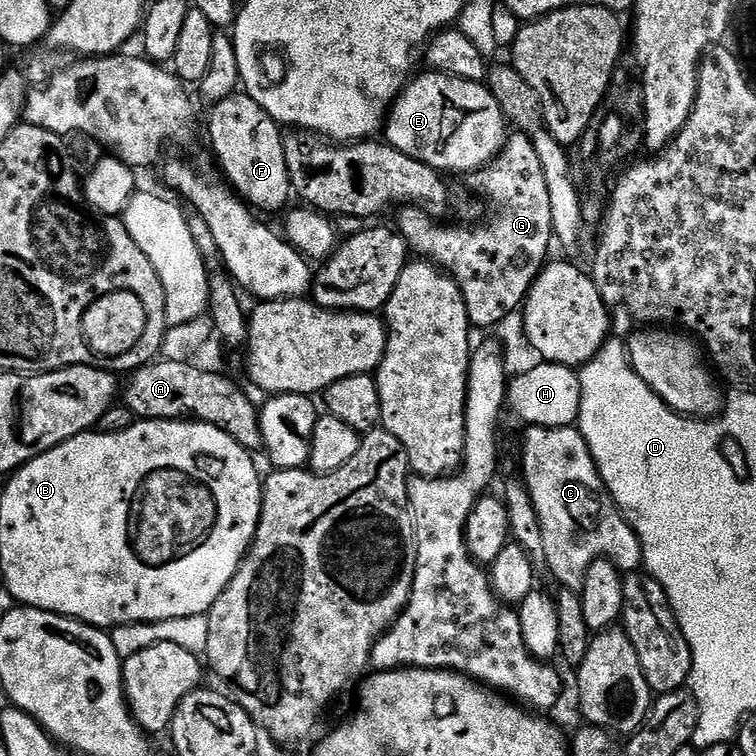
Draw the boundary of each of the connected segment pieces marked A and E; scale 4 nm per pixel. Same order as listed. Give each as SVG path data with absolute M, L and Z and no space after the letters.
M161 359L160 364L148 364L132 376L128 384L128 408L140 420L179 420L193 412L197 421L221 428L243 448L256 454L264 448L260 425L260 408L228 376L203 372L195 363L183 364Z
M428 70L425 73L425 76L417 75L396 98L386 117L386 140L402 154L431 168L434 164L448 164L448 160L440 160L440 144L444 144L446 154L448 144L460 148L460 140L464 140L460 128L468 128L468 124L484 124L484 120L488 120L488 112L492 112L492 94L484 82L475 84L447 76L445 72Z

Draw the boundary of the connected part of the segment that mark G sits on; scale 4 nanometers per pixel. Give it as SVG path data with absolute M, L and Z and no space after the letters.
M512 134L507 137L504 149L501 150L500 154L496 157L494 162L490 166L480 170L476 175L471 177L472 188L485 200L486 203L492 207L492 217L489 218L485 224L480 224L477 228L447 228L446 225L442 224L439 219L433 218L425 211L423 207L420 206L408 206L405 207L404 213L400 216L400 225L398 225L398 231L401 236L404 237L404 241L407 242L409 249L419 259L426 260L430 264L436 265L437 268L448 273L453 280L456 281L456 285L462 290L464 295L464 301L468 307L468 319L477 329L480 328L492 328L495 324L500 324L512 311L519 309L523 305L524 301L528 299L528 292L532 289L532 283L540 276L541 272L544 271L545 264L549 263L550 256L548 256L548 251L551 250L552 246L554 248L554 217L551 213L550 206L550 193L546 186L546 177L542 170L542 164L539 161L538 153L532 145L531 138L523 134Z

